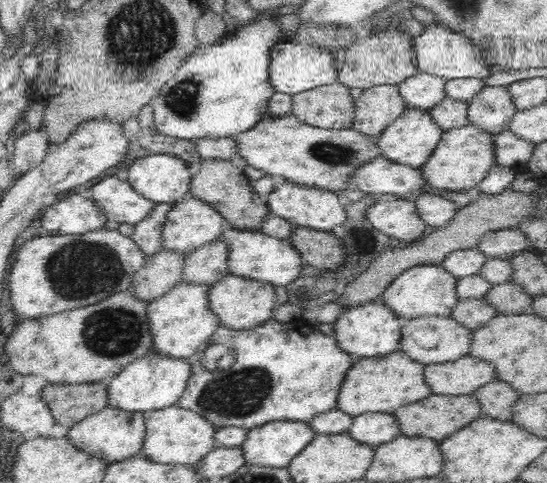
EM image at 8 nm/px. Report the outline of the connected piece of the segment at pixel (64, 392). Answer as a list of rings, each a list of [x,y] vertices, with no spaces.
[[[101,381],[49,383],[42,394],[56,421],[69,429],[110,404],[108,385]]]

